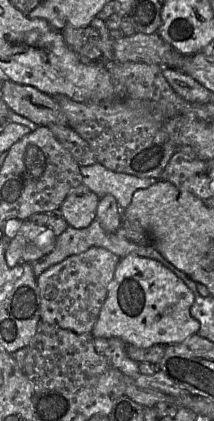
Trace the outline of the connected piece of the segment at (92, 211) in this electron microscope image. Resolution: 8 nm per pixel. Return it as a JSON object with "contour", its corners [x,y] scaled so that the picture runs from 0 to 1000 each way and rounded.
{"contour":[[[379,437],[318,461],[280,499],[322,537],[388,544],[449,523],[463,473],[463,466]]]}

